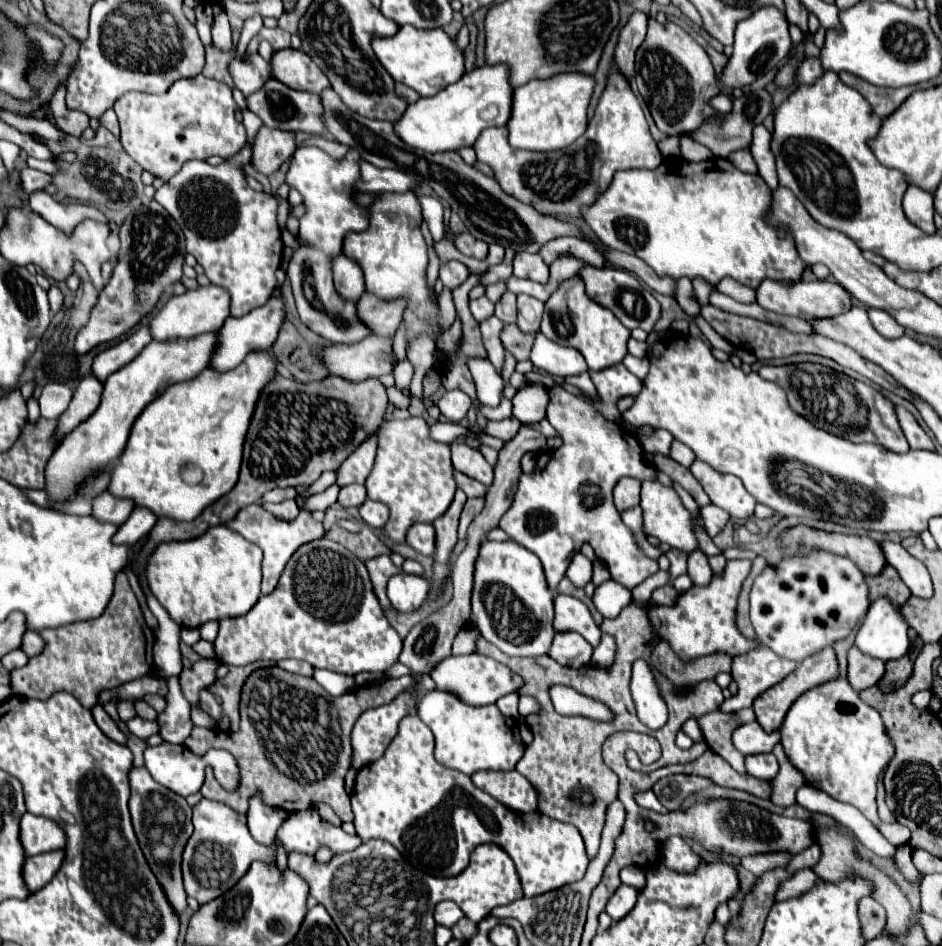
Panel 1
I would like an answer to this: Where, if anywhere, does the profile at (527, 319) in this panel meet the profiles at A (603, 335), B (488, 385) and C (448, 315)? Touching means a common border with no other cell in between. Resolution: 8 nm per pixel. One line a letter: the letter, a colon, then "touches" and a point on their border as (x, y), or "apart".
A: touches (541, 318)
B: apart
C: apart

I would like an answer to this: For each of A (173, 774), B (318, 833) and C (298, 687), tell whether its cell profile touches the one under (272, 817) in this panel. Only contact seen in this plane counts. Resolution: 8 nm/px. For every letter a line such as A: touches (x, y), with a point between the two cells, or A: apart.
A: apart
B: touches (279, 827)
C: touches (264, 804)

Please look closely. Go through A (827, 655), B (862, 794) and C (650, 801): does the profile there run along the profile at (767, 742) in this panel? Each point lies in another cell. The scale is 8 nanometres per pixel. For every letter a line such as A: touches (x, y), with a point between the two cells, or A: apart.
A: touches (764, 728)
B: touches (781, 736)
C: apart

